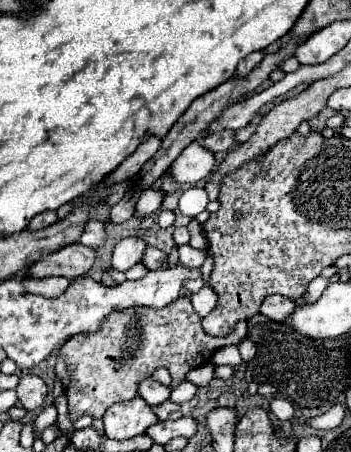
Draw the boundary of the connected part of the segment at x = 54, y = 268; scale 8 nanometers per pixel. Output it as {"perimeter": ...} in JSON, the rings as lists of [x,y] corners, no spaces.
{"perimeter":[[[72,243],[72,245],[58,249],[56,253],[46,255],[42,261],[34,263],[26,271],[26,277],[34,277],[34,279],[54,277],[54,275],[60,275],[66,279],[82,277],[92,267],[94,259],[96,259],[94,249],[84,247],[82,243]]]}

